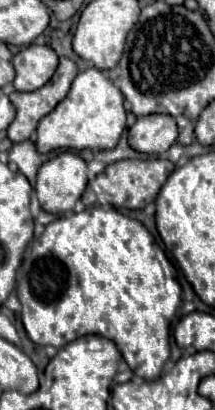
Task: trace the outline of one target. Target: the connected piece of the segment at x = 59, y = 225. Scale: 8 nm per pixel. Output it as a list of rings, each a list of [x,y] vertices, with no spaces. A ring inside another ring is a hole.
[[[93,205],[93,207],[87,207],[81,213],[69,213],[69,215],[63,215],[59,219],[55,219],[53,223],[49,223],[45,227],[43,235],[29,245],[29,251],[25,253],[23,263],[19,267],[19,273],[17,273],[17,297],[19,297],[21,307],[23,307],[21,309],[21,319],[23,319],[23,325],[25,325],[25,331],[27,331],[29,339],[35,345],[53,345],[53,347],[61,349],[63,345],[71,343],[77,337],[101,335],[101,337],[111,339],[117,345],[117,349],[121,351],[121,355],[127,361],[127,365],[133,369],[133,373],[137,373],[139,377],[143,377],[147,381],[157,379],[161,375],[163,363],[169,359],[169,327],[171,327],[171,321],[173,321],[173,317],[175,317],[175,313],[179,309],[181,293],[181,285],[176,279],[175,268],[164,251],[156,244],[153,235],[145,229],[143,223],[124,215],[112,206],[101,207],[101,205]]]

